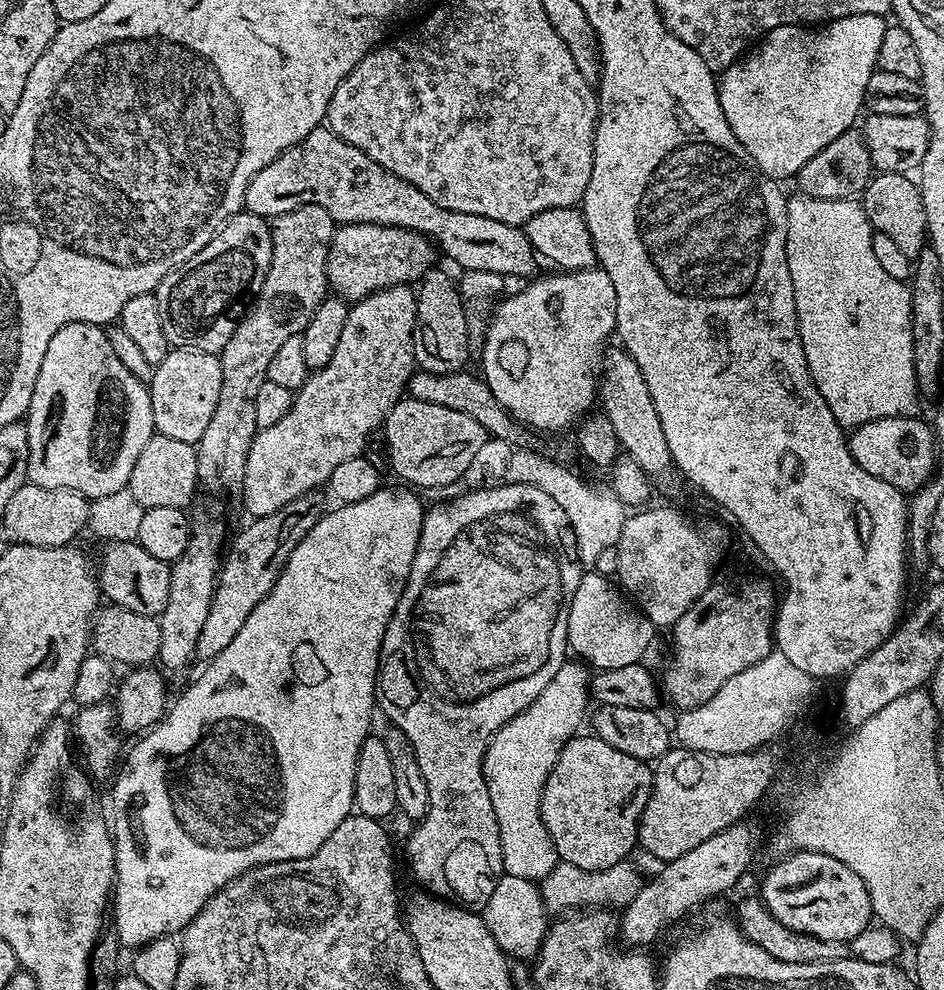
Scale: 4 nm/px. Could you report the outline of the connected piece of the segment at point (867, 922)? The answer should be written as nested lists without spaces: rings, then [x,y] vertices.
[[[794,852],[785,857],[765,874],[764,885],[758,889],[760,899],[782,926],[839,944],[870,927],[874,920],[870,894],[850,866],[817,852]]]

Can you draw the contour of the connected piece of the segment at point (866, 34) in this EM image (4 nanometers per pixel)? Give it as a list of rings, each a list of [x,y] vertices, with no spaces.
[[[850,14],[819,26],[778,26],[767,32],[735,64],[719,73],[716,93],[722,114],[726,114],[730,130],[734,130],[734,138],[742,142],[748,157],[765,176],[777,182],[784,182],[787,176],[795,177],[802,166],[818,154],[818,150],[830,146],[838,134],[855,125],[852,123],[856,115],[858,120],[865,107],[864,95],[870,74],[877,71],[876,59],[878,46],[882,46],[882,34],[886,34],[889,26],[889,21],[878,14]]]

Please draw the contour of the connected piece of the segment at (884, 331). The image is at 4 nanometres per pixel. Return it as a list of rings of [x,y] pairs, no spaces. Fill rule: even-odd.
[[[796,194],[787,201],[788,205],[788,265],[790,266],[790,282],[794,282],[794,306],[796,307],[796,321],[802,338],[802,350],[806,354],[806,366],[814,378],[814,386],[822,398],[826,398],[826,406],[830,406],[830,414],[840,423],[841,428],[851,430],[862,426],[866,422],[874,422],[878,418],[891,416],[911,416],[917,410],[918,389],[914,374],[914,342],[910,334],[910,287],[905,281],[890,278],[886,270],[878,262],[872,249],[871,222],[866,218],[863,203],[855,199],[827,200]]]

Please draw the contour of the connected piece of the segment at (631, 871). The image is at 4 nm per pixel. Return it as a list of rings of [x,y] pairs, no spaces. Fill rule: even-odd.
[[[559,861],[557,866],[540,882],[544,907],[549,913],[562,914],[583,908],[619,909],[633,901],[641,889],[644,878],[631,865],[631,861],[616,863],[602,871],[586,871],[572,863]]]

